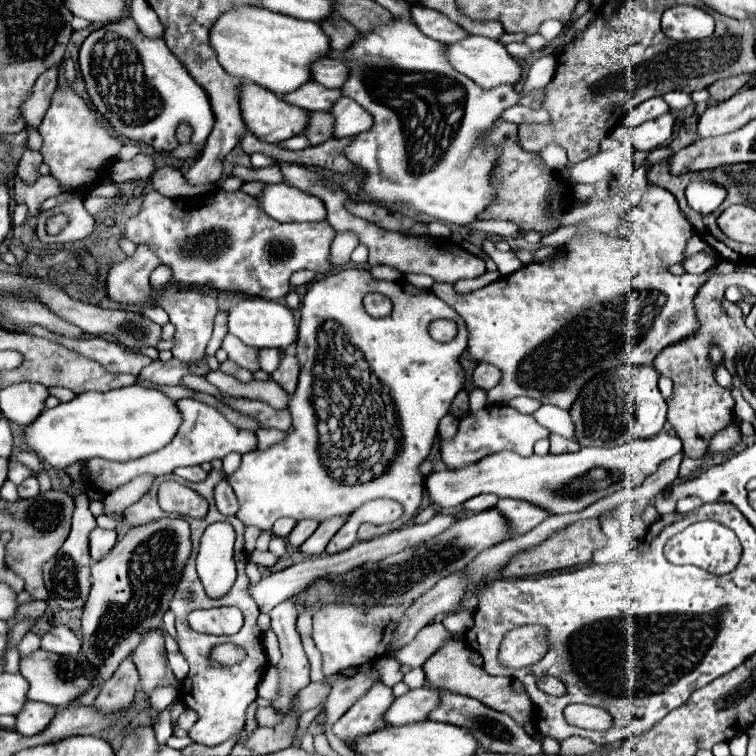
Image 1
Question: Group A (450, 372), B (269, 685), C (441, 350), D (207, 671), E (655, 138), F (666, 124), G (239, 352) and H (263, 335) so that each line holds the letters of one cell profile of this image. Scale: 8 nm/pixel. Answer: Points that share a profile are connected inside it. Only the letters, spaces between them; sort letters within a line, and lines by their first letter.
A C
B
D
E F
G
H

